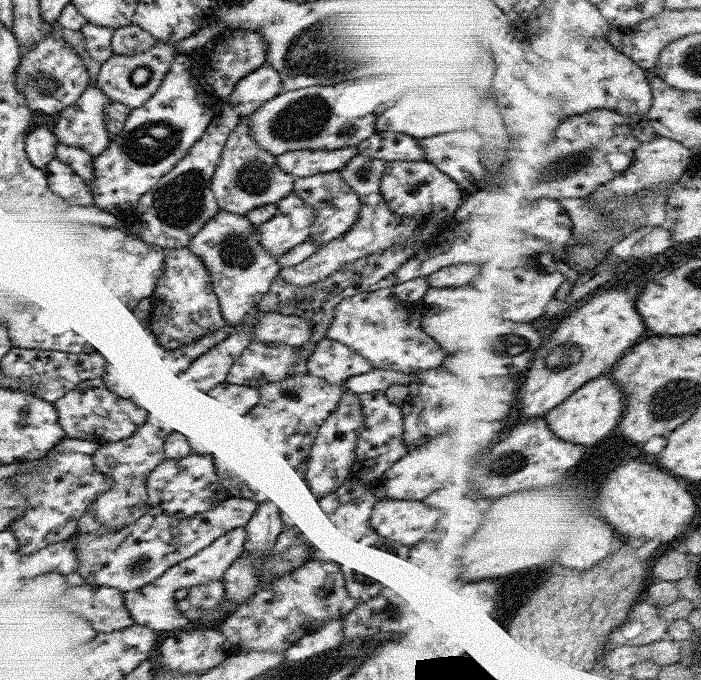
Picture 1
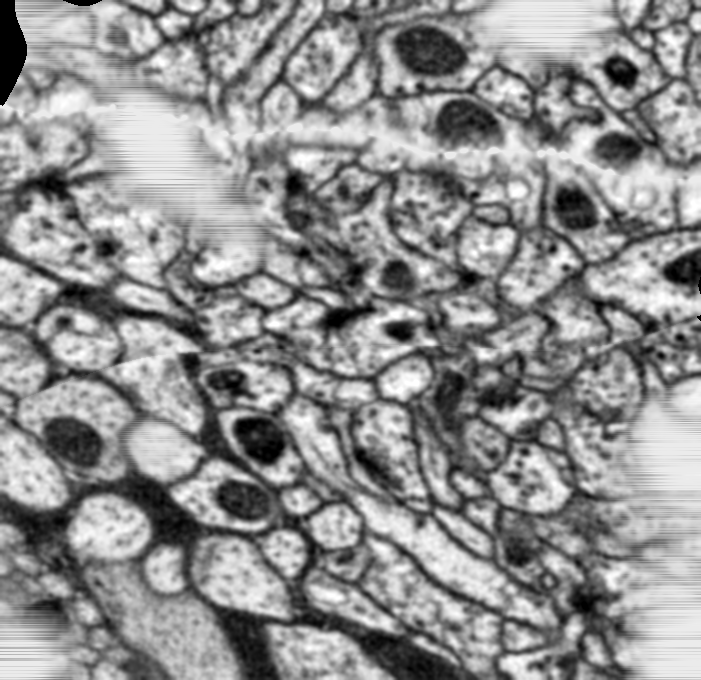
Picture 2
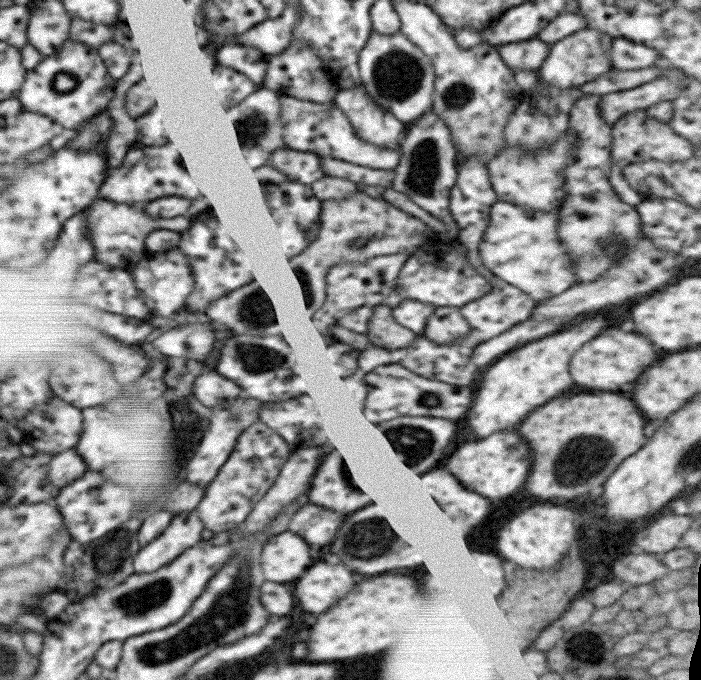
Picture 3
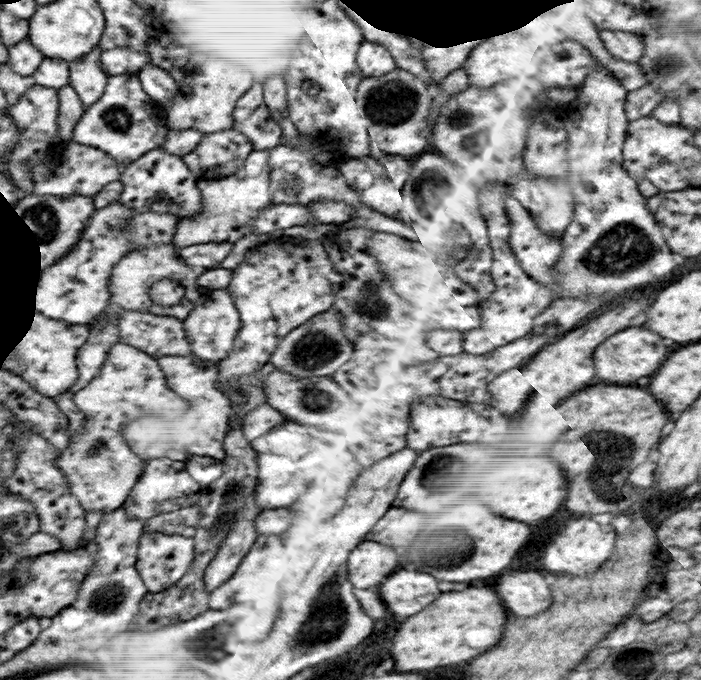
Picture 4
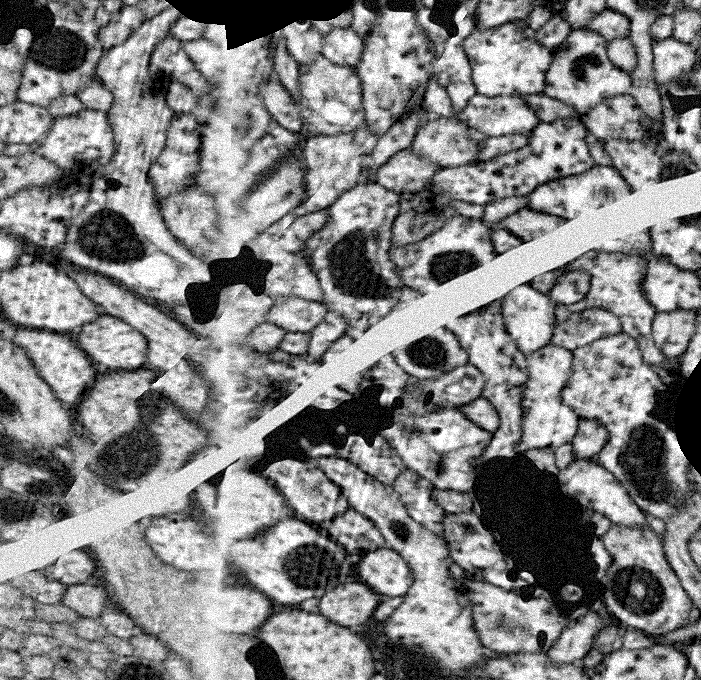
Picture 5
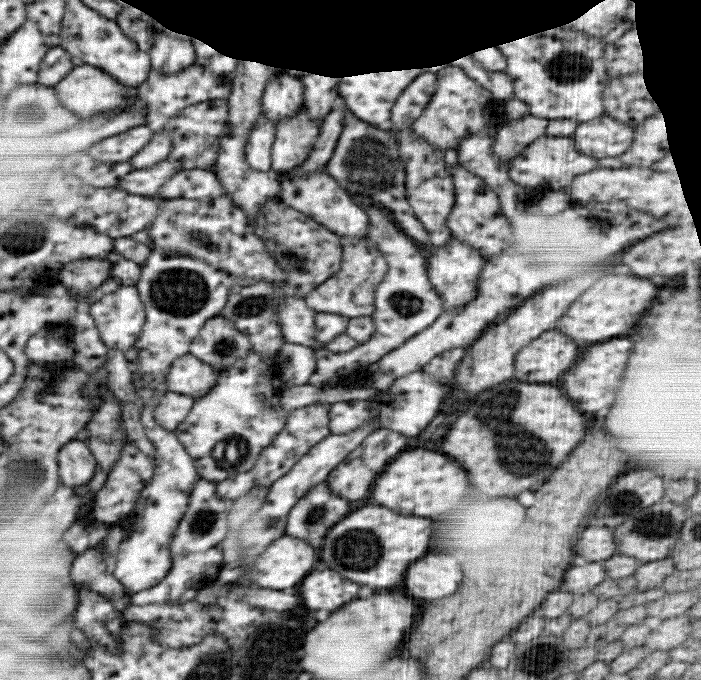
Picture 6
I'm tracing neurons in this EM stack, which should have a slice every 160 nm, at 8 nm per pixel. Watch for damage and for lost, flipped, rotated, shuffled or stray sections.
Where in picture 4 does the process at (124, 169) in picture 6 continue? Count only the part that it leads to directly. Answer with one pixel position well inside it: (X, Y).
(228, 206)

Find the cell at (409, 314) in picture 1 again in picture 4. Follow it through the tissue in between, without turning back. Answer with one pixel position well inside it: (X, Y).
(318, 402)

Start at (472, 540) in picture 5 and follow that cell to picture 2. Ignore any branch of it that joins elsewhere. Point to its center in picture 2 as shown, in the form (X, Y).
(478, 543)

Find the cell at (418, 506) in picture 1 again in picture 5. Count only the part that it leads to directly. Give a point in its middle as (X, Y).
(386, 574)

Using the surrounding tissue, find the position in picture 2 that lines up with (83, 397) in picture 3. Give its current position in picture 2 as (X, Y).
(554, 379)

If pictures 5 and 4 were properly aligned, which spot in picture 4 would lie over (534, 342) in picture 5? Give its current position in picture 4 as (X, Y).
(200, 350)

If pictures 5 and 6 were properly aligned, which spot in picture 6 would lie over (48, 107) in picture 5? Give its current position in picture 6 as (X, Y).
(590, 123)

